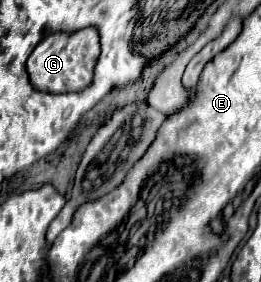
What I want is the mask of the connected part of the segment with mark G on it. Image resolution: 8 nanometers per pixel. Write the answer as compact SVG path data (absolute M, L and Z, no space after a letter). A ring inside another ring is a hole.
M95 27L79 29L75 33L47 33L27 59L27 73L31 85L47 93L83 91L93 81L95 59L99 59L99 53L99 31Z

